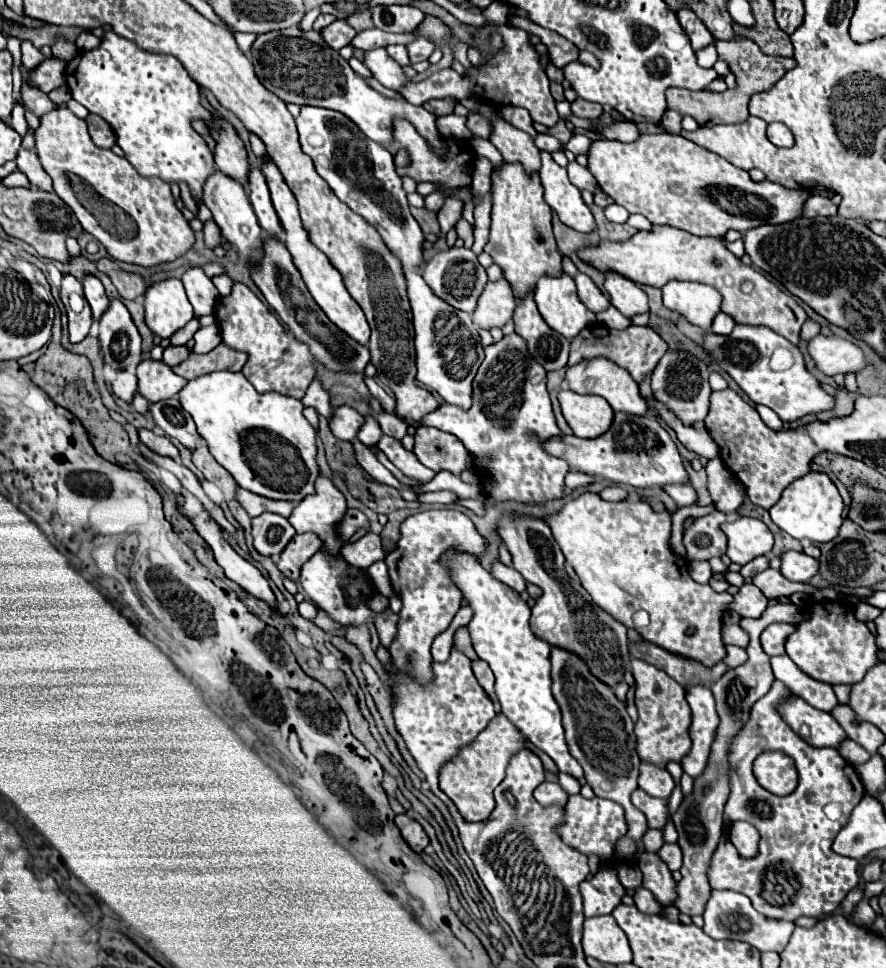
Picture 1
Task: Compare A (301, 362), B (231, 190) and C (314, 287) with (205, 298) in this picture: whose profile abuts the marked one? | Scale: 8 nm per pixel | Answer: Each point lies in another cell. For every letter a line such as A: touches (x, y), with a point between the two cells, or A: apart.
A: touches (216, 305)
B: apart
C: apart

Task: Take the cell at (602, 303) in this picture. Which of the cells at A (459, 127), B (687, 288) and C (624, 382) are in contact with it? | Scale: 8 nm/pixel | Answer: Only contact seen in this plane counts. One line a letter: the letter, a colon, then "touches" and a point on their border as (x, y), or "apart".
A: apart
B: apart
C: apart

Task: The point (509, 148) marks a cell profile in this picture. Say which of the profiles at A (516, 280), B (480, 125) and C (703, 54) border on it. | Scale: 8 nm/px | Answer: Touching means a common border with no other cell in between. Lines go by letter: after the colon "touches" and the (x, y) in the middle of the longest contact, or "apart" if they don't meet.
A: touches (522, 167)
B: touches (488, 118)
C: apart

